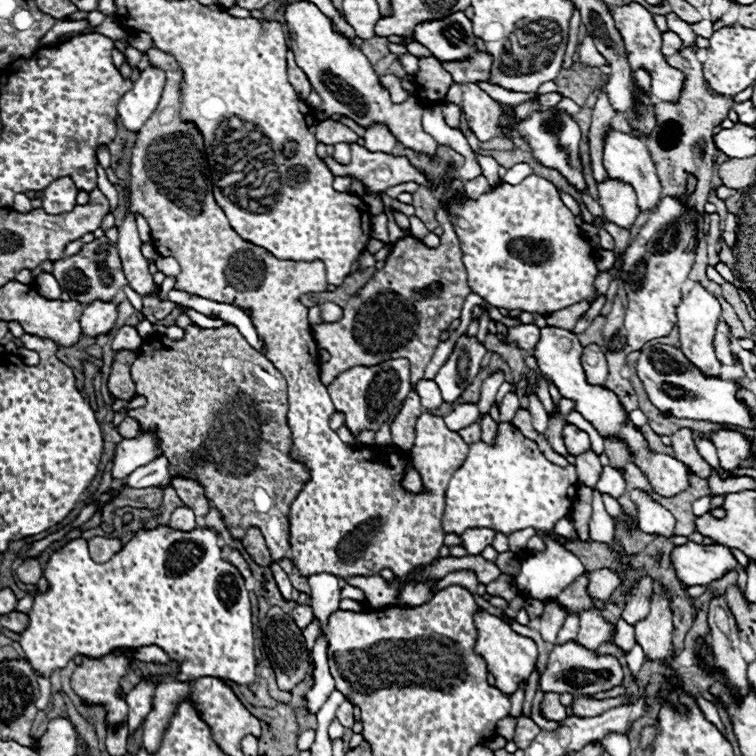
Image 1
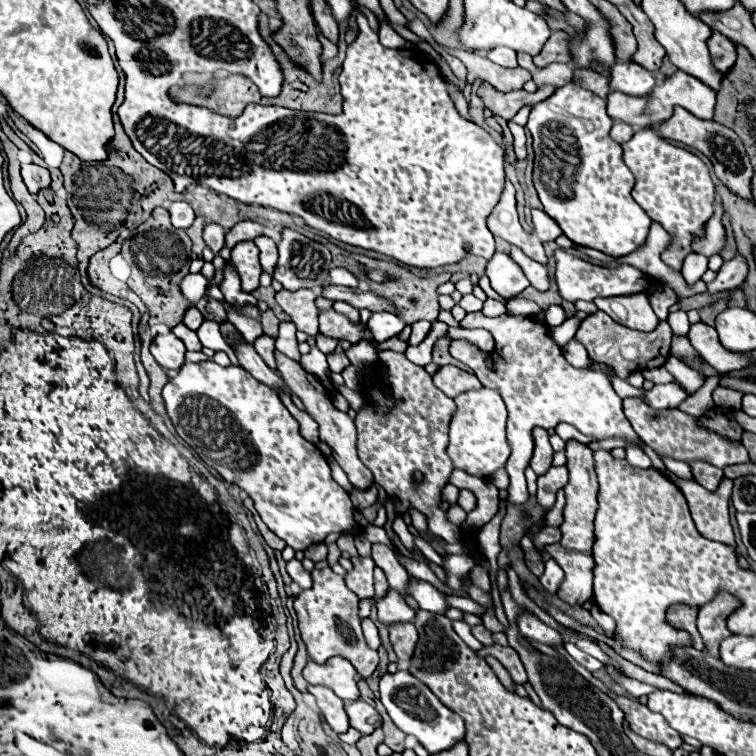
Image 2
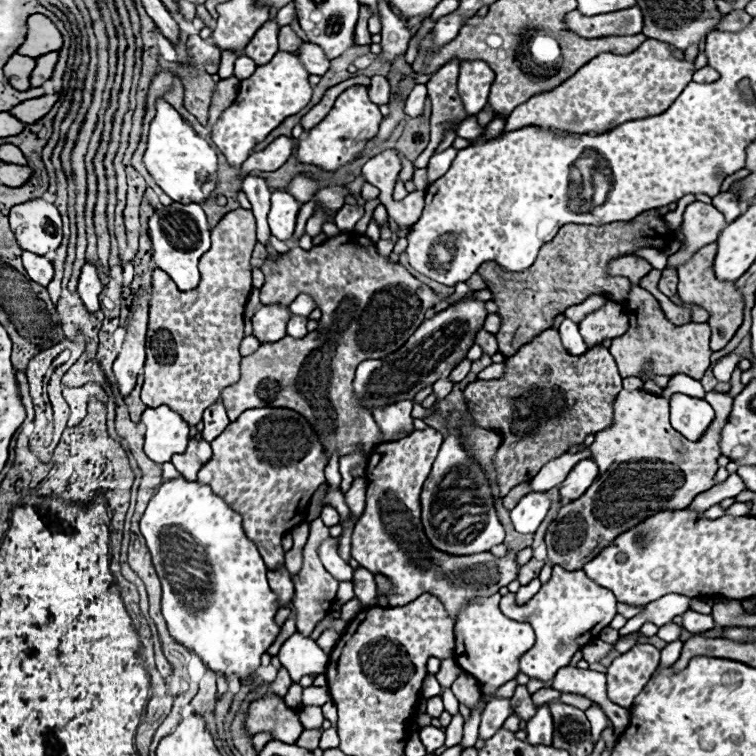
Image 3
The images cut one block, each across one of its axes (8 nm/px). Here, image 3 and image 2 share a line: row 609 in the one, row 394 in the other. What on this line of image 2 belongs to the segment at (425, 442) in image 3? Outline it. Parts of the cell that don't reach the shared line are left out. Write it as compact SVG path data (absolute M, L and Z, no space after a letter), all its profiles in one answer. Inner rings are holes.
M456 366L438 368L438 372L434 374L434 384L436 384L436 388L440 388L450 398L456 398L458 394L468 392L468 390L482 388L480 380L472 372L464 372Z

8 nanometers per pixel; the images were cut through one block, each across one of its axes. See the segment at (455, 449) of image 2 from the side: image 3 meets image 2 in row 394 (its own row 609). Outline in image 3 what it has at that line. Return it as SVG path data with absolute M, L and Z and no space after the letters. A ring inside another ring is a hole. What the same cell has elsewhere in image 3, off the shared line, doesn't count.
M496 593L482 600L468 602L466 606L458 610L458 618L456 618L456 652L454 652L456 662L472 678L476 678L476 682L480 684L480 694L482 694L476 708L470 712L470 718L464 720L464 736L460 742L464 750L474 748L476 740L480 738L480 732L478 732L480 714L484 712L488 704L488 696L494 694L502 684L506 684L508 680L514 680L520 674L518 656L530 650L530 646L534 646L534 640L536 640L534 630L528 624L520 624L502 616L498 608L498 600L500 600L500 594Z

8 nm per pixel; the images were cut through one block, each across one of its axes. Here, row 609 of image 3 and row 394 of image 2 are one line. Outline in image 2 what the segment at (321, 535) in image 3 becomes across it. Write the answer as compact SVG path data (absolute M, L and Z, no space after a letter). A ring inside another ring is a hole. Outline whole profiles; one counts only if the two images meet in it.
M274 352L276 356L276 370L280 374L280 378L286 382L288 390L292 394L296 394L302 404L304 404L304 410L318 422L320 426L320 440L326 442L330 448L332 448L332 456L334 460L342 466L342 470L348 474L348 480L352 482L354 488L360 488L360 490L366 490L370 484L372 484L372 472L360 462L358 454L356 454L356 426L354 426L354 420L346 414L346 412L340 412L334 404L332 404L332 398L330 398L330 392L324 388L324 384L320 384L314 376L310 376L302 366L300 362L284 356L282 352Z

